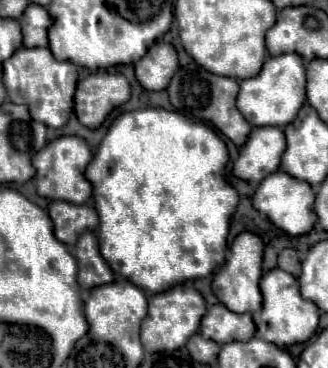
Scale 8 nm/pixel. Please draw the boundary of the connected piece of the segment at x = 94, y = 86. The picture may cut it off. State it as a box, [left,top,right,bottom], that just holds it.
[75,72,131,128]

